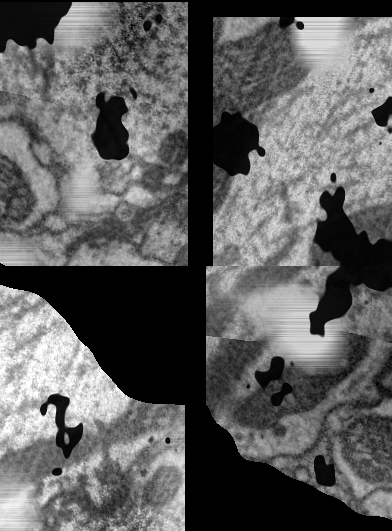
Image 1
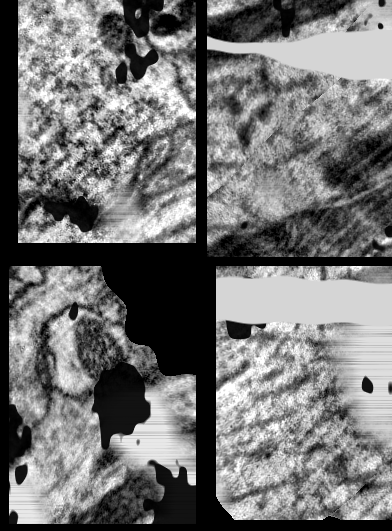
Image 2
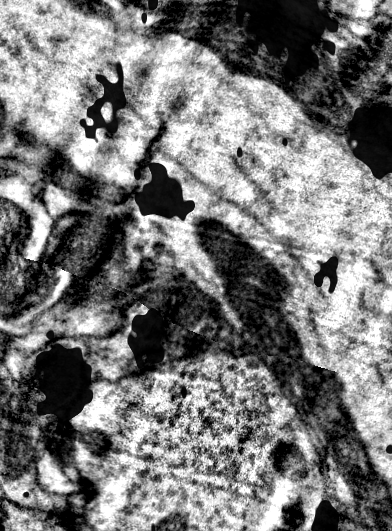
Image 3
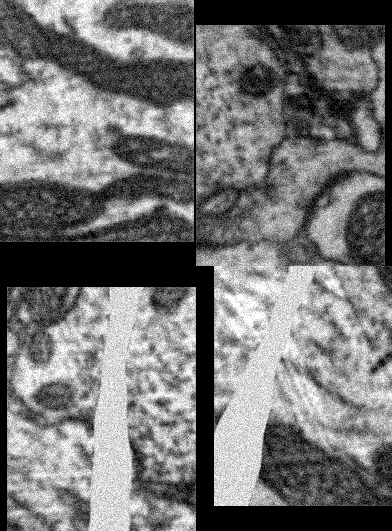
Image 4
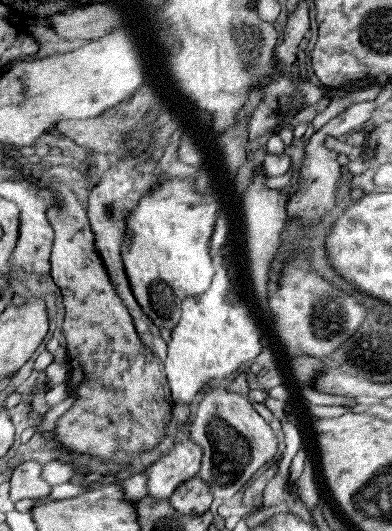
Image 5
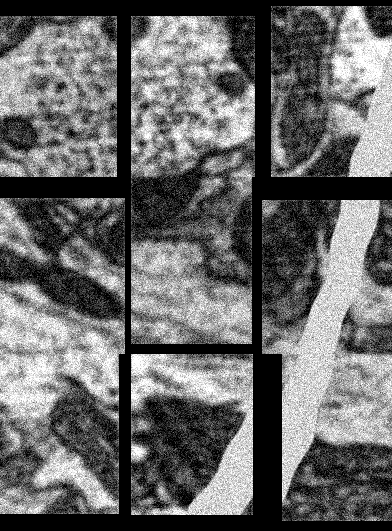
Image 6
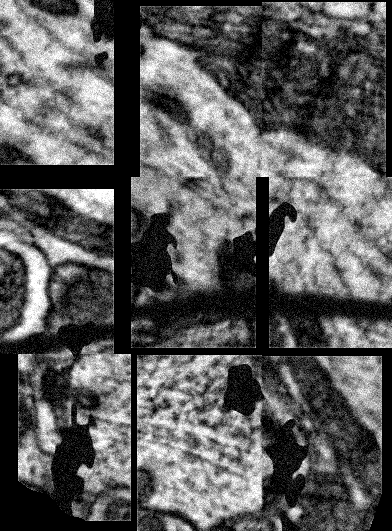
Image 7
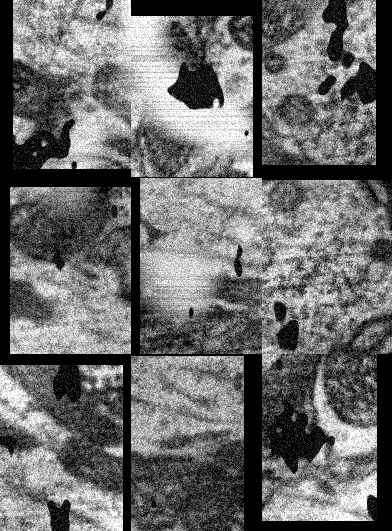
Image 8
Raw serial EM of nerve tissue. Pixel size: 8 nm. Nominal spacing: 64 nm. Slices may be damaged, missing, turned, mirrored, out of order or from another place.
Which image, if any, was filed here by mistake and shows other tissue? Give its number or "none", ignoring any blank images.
5

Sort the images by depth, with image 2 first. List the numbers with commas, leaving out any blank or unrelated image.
2, 4, 1, 7, 3, 8, 6

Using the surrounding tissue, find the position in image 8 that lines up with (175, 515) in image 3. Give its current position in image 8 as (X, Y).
(288, 208)

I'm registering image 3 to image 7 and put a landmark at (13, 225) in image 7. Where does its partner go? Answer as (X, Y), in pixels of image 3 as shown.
(22, 178)

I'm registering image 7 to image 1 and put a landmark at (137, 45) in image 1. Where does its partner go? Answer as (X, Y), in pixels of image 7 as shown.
(164, 410)

